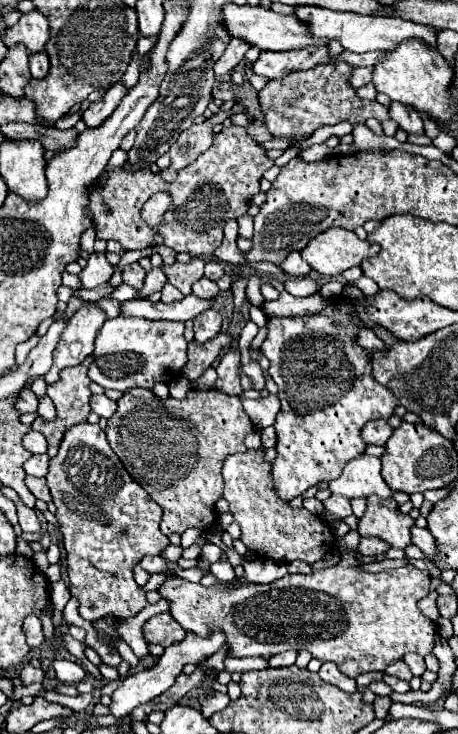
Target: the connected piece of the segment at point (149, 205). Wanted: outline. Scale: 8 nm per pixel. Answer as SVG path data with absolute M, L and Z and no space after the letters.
M154 194L146 204L144 204L144 220L152 226L152 228L158 228L158 224L162 222L162 216L166 212L166 208L170 206L170 196L164 196L164 194Z

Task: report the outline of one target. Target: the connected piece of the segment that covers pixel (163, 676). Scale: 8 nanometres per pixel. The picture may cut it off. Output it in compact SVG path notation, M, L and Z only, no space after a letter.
M216 628L216 632L214 632L212 636L208 636L208 638L196 636L196 634L192 634L192 632L186 634L182 642L164 648L164 654L158 658L158 662L156 662L152 668L146 668L146 670L142 670L142 672L138 672L138 674L132 674L132 676L128 676L128 678L122 680L122 684L112 692L112 704L108 706L110 714L116 716L116 718L128 716L136 706L146 704L146 702L154 700L156 696L160 696L162 692L166 692L166 690L174 684L176 676L182 672L182 668L184 668L186 664L198 666L198 664L202 664L202 660L210 658L210 656L212 656L218 648L222 648L222 646L224 646L224 634L220 632L220 628Z

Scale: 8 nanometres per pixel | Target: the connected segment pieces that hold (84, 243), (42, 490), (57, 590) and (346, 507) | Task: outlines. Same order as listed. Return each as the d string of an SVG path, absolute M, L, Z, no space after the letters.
M92 226L86 230L80 239L81 250L92 254L94 252L94 243L95 243L95 228Z
M26 476L26 486L28 486L28 490L30 490L38 500L44 500L44 502L50 502L50 500L52 500L50 490L48 490L48 486L46 486L46 478Z
M63 580L52 582L50 584L50 601L54 606L52 620L55 626L59 626L59 622L61 622L61 614L70 598L70 591Z
M332 494L328 500L324 500L324 508L338 518L346 518L352 514L350 500L344 500L344 496L336 496L336 494Z

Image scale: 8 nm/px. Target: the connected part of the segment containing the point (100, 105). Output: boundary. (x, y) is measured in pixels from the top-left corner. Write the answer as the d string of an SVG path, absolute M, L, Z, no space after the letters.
M116 84L108 90L108 94L104 98L100 98L98 102L92 102L88 106L88 110L84 110L84 114L82 114L86 128L98 128L116 110L116 104L120 104L122 96L124 96L124 86Z

